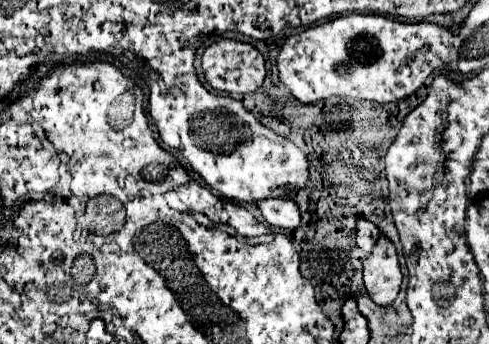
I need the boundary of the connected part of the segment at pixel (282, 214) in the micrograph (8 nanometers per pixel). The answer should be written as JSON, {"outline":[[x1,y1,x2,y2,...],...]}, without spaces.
{"outline":[[270,197,270,199,260,199,258,209,262,217,272,225,272,227,282,227,282,229,296,229,300,225,300,211,298,205,290,197]]}

